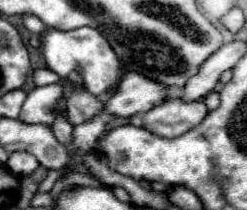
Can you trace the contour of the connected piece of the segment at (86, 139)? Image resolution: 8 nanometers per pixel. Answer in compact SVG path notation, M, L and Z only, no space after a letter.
M101 114L99 116L93 116L91 120L87 120L83 124L73 126L73 142L67 144L69 152L71 150L85 152L85 150L95 148L97 140L105 134L105 130L107 130L107 118L101 116Z

